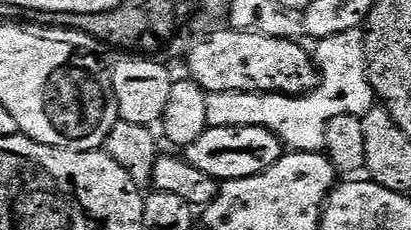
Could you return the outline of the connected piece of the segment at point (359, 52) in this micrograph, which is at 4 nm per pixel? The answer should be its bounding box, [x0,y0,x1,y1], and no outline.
[206,45,368,154]

